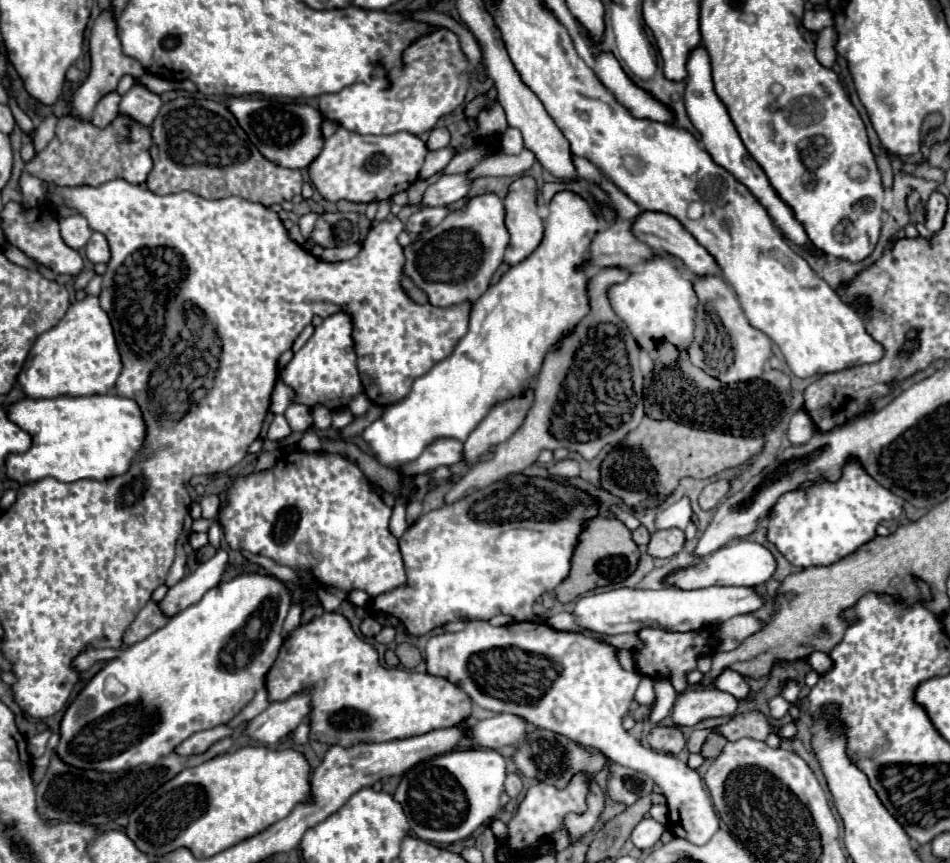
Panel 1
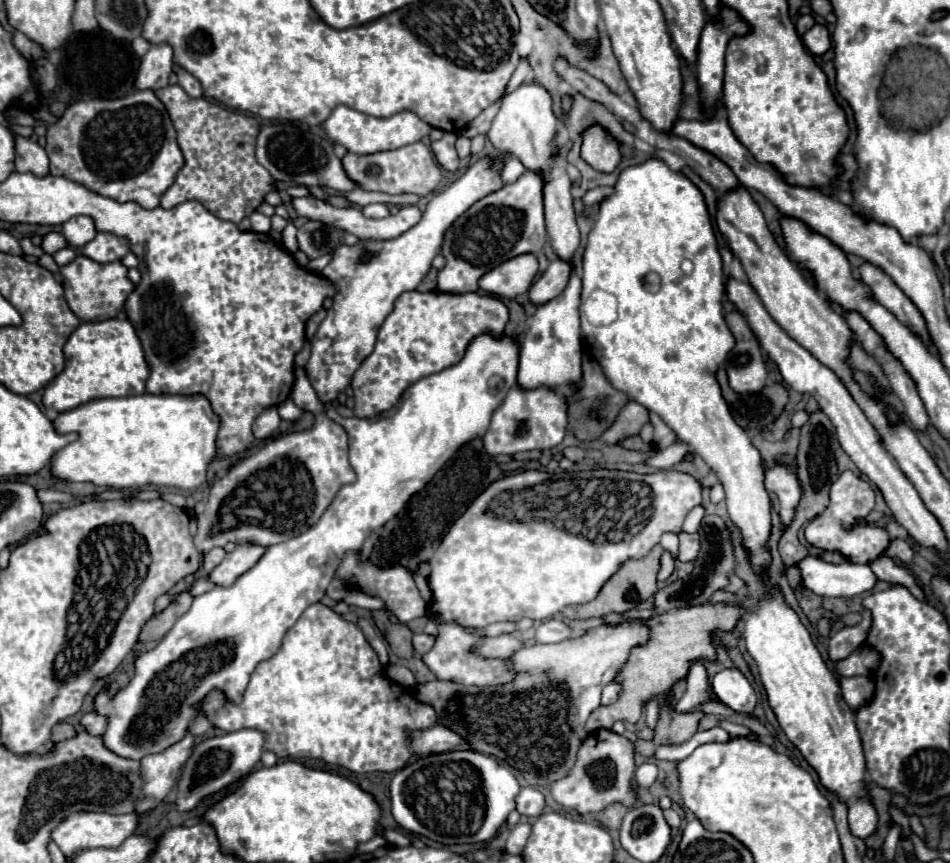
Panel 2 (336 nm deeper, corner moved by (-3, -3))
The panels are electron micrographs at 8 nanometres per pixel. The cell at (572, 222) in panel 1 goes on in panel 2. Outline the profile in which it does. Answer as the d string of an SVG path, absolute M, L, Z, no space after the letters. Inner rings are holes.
M481 333L469 343L457 365L409 385L395 409L379 413L377 417L343 417L339 423L349 435L349 461L357 473L357 481L341 487L317 525L299 537L267 547L257 565L243 573L231 587L213 587L201 597L195 597L191 609L177 619L161 643L151 651L143 651L135 659L133 679L129 679L127 685L115 693L105 687L95 697L95 713L107 717L107 727L101 735L103 745L119 757L143 759L143 755L153 755L179 743L189 733L189 725L197 717L205 715L201 703L211 691L221 691L229 703L241 703L243 691L255 667L261 661L271 659L279 651L283 635L299 619L299 615L309 605L321 601L345 551L359 551L365 537L393 519L409 497L421 491L427 481L455 455L455 451L471 439L485 435L495 407L503 403L503 395L507 395L507 391L511 391L517 383L519 349L519 341L511 335Z

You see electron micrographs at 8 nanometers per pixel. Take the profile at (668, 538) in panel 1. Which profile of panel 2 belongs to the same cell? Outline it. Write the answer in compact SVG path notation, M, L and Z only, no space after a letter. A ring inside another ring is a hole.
M679 533L679 561L693 561L699 551L699 535L697 533Z

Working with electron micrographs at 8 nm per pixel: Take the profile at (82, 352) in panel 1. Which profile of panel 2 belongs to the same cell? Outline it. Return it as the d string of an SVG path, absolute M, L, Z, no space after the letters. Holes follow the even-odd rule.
M125 315L103 321L85 321L69 335L65 343L65 369L45 385L43 405L49 411L63 413L99 397L141 395L145 391L147 375L149 367L139 337Z

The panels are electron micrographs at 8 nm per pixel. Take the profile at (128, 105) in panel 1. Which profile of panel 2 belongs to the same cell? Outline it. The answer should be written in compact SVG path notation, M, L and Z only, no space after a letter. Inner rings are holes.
M151 45L147 55L141 59L135 89L163 89L167 87L167 79L173 67L173 51L169 45Z

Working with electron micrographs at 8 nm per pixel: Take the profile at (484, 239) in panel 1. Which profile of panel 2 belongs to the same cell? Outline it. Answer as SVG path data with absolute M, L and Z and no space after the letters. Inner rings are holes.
M525 171L515 183L493 191L487 199L479 199L479 203L473 203L455 223L451 223L441 243L445 265L437 275L437 289L443 293L477 291L479 279L491 271L491 259L493 267L497 267L521 253L541 253L545 233L541 189L543 179L533 171Z

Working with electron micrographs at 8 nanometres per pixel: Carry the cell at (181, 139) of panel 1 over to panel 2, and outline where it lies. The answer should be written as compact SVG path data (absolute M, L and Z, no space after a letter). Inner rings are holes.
M179 85L157 89L155 95L167 107L177 131L179 149L185 157L185 165L179 169L175 183L161 197L165 209L195 199L217 217L239 223L257 211L267 193L279 189L279 183L255 159L255 137L259 133L255 117L229 111L205 97L191 99Z

